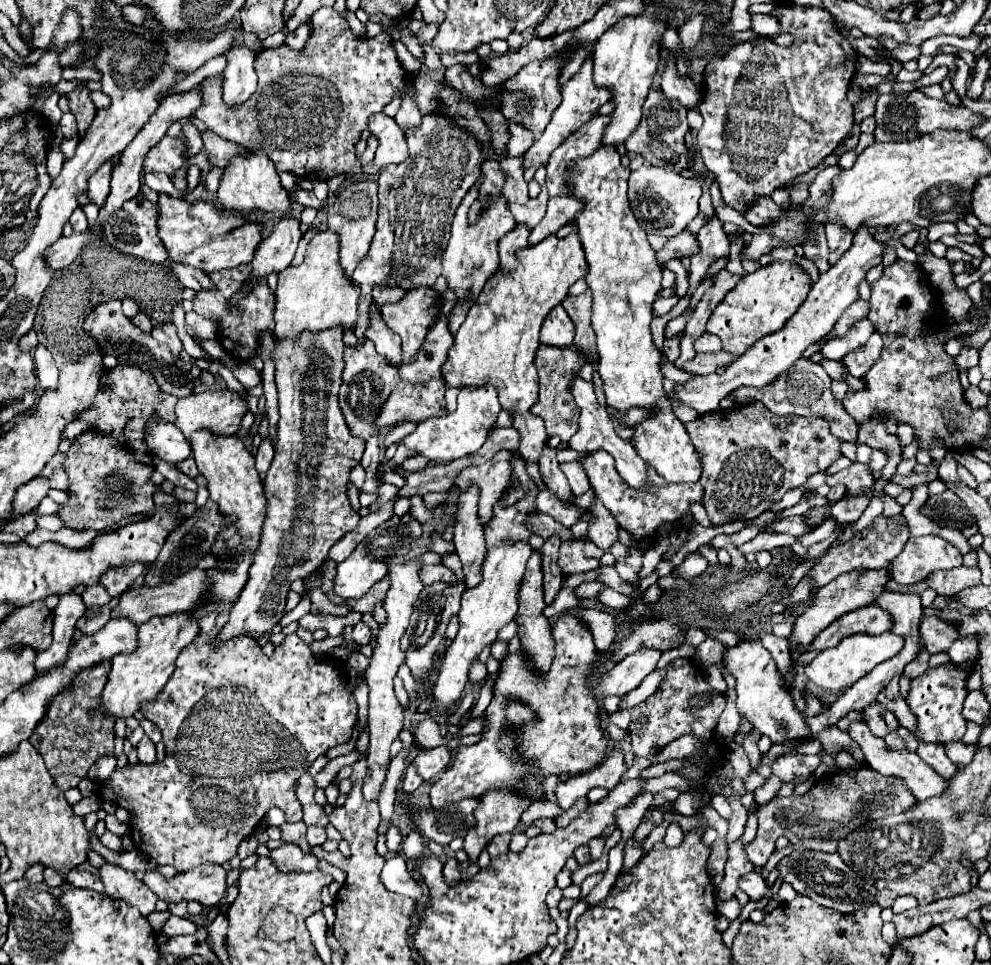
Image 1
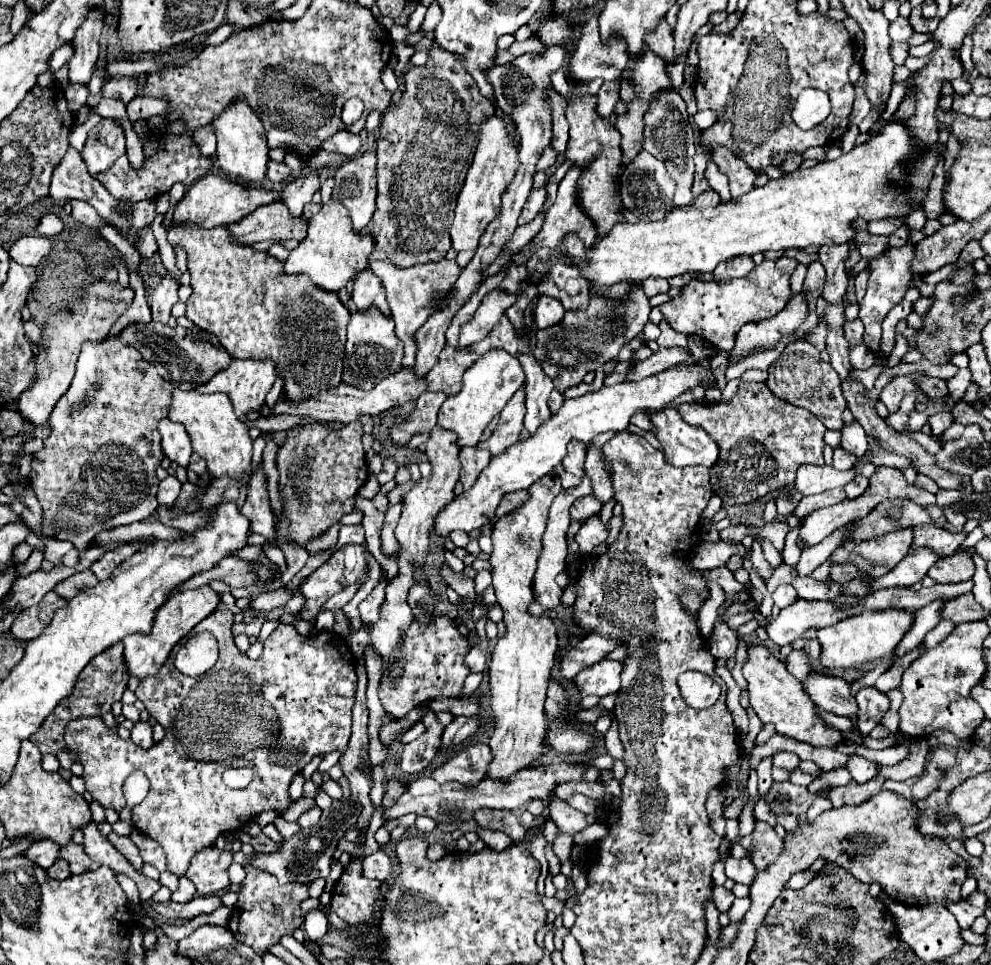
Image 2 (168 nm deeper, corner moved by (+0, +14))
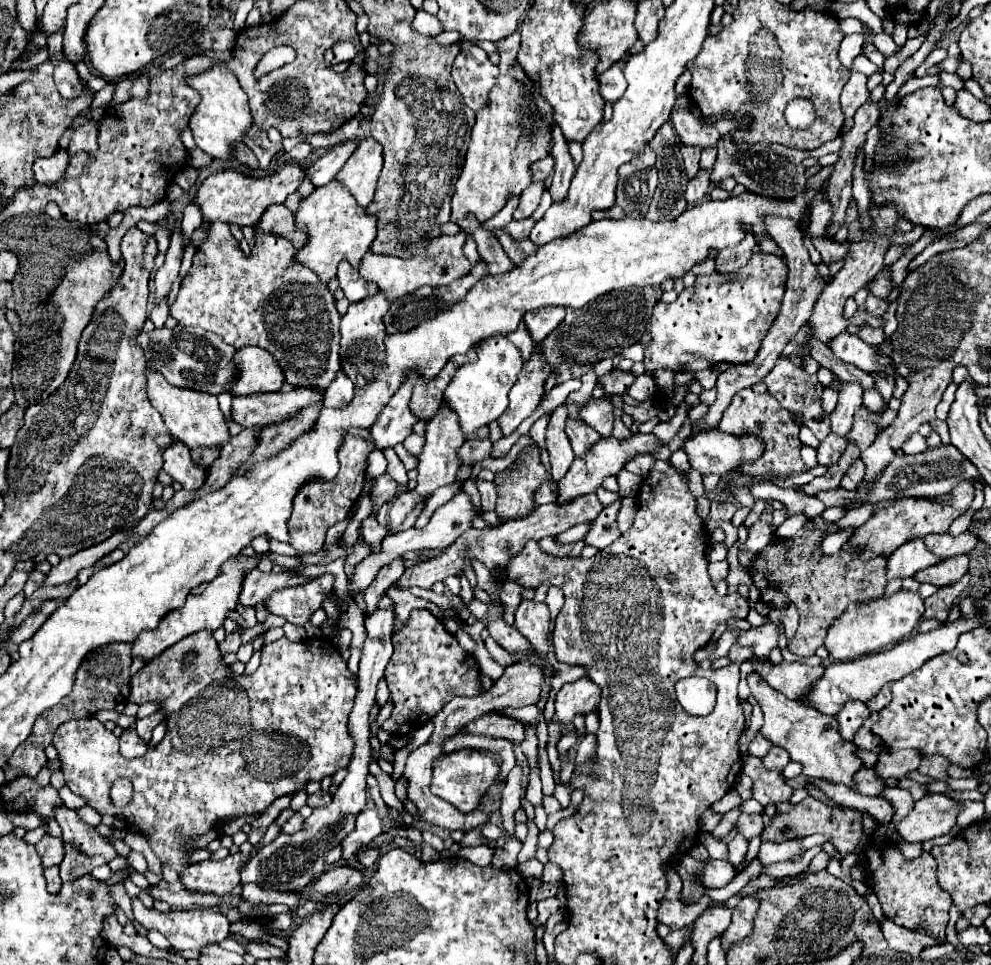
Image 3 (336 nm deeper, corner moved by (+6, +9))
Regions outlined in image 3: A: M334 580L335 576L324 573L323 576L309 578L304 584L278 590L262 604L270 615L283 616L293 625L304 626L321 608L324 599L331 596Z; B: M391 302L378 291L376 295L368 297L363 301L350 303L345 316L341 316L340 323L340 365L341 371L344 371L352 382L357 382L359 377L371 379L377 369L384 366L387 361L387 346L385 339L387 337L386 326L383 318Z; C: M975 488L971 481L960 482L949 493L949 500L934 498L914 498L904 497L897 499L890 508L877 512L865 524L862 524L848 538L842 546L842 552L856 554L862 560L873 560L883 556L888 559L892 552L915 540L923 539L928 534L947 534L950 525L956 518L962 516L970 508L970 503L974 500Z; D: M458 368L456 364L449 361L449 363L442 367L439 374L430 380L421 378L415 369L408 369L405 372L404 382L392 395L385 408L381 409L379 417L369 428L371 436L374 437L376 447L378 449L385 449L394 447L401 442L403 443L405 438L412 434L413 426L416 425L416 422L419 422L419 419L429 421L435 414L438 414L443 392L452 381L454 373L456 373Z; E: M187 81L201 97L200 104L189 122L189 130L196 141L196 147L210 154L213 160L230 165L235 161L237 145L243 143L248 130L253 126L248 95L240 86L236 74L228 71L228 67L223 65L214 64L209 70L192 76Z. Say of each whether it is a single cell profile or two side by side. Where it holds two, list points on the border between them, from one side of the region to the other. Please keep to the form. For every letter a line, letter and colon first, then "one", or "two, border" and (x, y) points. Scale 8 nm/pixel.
A: one
B: one
C: one
D: two, border (421, 378), (413, 386), (409, 400), (411, 412), (418, 419)
E: one

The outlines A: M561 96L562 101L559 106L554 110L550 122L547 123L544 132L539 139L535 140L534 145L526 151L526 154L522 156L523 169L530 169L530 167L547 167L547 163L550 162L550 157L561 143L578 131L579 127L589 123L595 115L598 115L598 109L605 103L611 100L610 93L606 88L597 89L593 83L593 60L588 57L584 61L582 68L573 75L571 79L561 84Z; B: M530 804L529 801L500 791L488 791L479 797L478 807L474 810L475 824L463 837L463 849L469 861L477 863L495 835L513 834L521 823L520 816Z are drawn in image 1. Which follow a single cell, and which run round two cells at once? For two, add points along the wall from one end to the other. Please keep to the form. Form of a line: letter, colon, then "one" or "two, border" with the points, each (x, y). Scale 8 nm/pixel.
A: one
B: one

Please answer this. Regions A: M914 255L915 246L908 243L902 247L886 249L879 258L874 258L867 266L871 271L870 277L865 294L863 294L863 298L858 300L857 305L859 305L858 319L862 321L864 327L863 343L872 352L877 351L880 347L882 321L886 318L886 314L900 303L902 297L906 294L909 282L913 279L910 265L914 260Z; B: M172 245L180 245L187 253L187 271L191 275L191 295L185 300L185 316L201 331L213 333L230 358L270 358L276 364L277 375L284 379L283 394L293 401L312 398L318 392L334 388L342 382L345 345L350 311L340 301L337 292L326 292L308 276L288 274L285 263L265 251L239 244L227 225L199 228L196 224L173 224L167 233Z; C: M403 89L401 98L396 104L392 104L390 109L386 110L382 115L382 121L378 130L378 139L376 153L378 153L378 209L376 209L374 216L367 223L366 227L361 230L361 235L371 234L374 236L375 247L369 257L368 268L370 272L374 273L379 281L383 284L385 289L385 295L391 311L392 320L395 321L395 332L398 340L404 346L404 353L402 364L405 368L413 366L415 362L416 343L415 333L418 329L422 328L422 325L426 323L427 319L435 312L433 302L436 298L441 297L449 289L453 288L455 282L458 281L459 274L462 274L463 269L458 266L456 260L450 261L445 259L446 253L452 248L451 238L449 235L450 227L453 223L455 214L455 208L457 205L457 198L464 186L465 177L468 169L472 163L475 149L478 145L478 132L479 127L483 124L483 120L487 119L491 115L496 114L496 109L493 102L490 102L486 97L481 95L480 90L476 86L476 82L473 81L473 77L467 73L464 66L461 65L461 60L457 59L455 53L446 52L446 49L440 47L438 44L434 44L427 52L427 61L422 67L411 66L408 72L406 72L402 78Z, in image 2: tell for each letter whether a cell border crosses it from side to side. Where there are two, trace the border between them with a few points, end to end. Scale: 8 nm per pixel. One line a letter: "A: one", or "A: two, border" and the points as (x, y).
A: one
B: one
C: two, border (443, 258), (416, 263), (407, 267), (400, 267), (387, 258), (369, 260)

